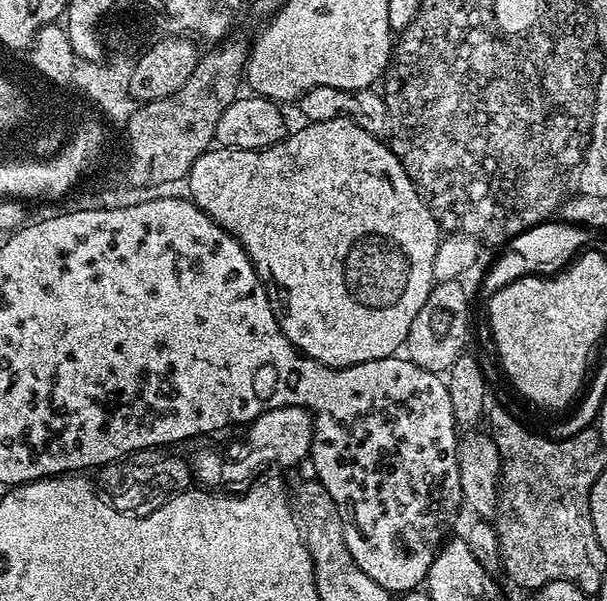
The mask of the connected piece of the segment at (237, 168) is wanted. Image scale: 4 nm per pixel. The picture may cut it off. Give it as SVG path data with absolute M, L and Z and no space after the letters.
M345 118L317 120L304 123L302 126L304 128L299 128L296 132L294 129L281 143L268 148L257 150L237 150L218 146L208 148L195 159L193 166L187 171L186 195L200 210L209 214L213 222L217 222L226 232L239 239L245 254L249 254L257 278L267 291L267 297L273 306L273 314L285 338L289 338L289 342L297 351L318 364L325 364L333 369L348 368L361 362L373 362L396 355L407 343L409 326L413 326L417 310L425 306L425 298L429 298L431 289L437 283L433 274L433 262L437 258L441 239L439 224L427 209L427 203L420 198L415 183L409 178L395 153L380 137L361 130L361 126Z

